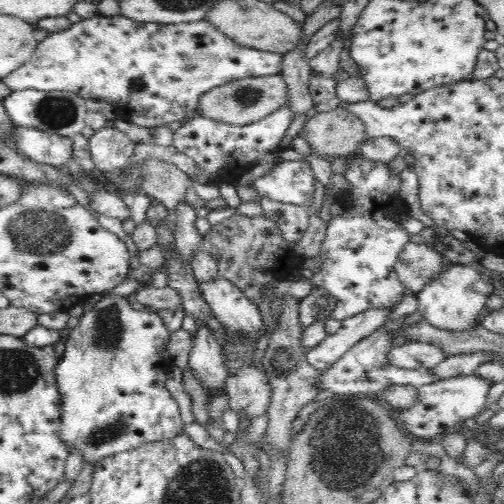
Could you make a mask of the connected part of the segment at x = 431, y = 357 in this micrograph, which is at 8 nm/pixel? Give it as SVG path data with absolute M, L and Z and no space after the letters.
M406 341L401 346L392 347L387 353L390 363L415 373L433 369L452 355L446 353L440 345L424 341Z

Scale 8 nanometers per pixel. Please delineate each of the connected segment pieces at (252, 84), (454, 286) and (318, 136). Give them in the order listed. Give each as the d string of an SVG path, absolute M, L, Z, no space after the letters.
M271 75L236 79L228 84L212 88L200 98L197 110L202 116L212 120L219 120L226 124L245 125L262 120L264 116L282 108L286 102L289 102L288 85L281 75Z
M446 262L443 271L436 275L424 288L420 289L415 296L418 299L418 312L422 318L429 322L432 326L446 331L465 331L475 327L480 323L476 323L476 318L481 311L486 308L488 296L494 292L494 280L488 275L480 274L471 264L465 265L461 263Z
M340 107L315 113L301 132L315 152L340 158L359 152L369 134L358 115Z

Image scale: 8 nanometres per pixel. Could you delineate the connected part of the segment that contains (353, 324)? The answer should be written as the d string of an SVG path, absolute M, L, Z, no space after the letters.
M372 308L341 320L340 329L305 354L306 360L318 370L330 368L350 348L367 336L374 334L387 323L393 308Z

